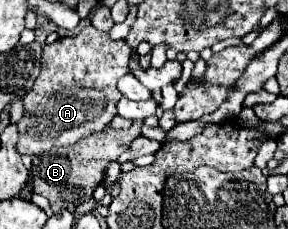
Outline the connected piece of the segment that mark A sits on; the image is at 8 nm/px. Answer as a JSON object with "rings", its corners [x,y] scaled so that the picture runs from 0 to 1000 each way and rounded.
{"rings":[[[316,114],[288,122],[267,157],[205,166],[191,192],[149,201],[142,314],[135,314],[115,384],[80,428],[87,489],[59,541],[66,672],[128,681],[142,664],[177,655],[184,638],[247,638],[267,611],[281,611],[323,576],[351,576],[385,533],[385,515],[406,498],[406,437],[420,428],[406,410],[406,349],[448,314],[448,288],[441,288],[448,236],[455,236],[455,210],[434,192],[434,175],[399,183],[378,166],[378,148],[323,131]]]}

